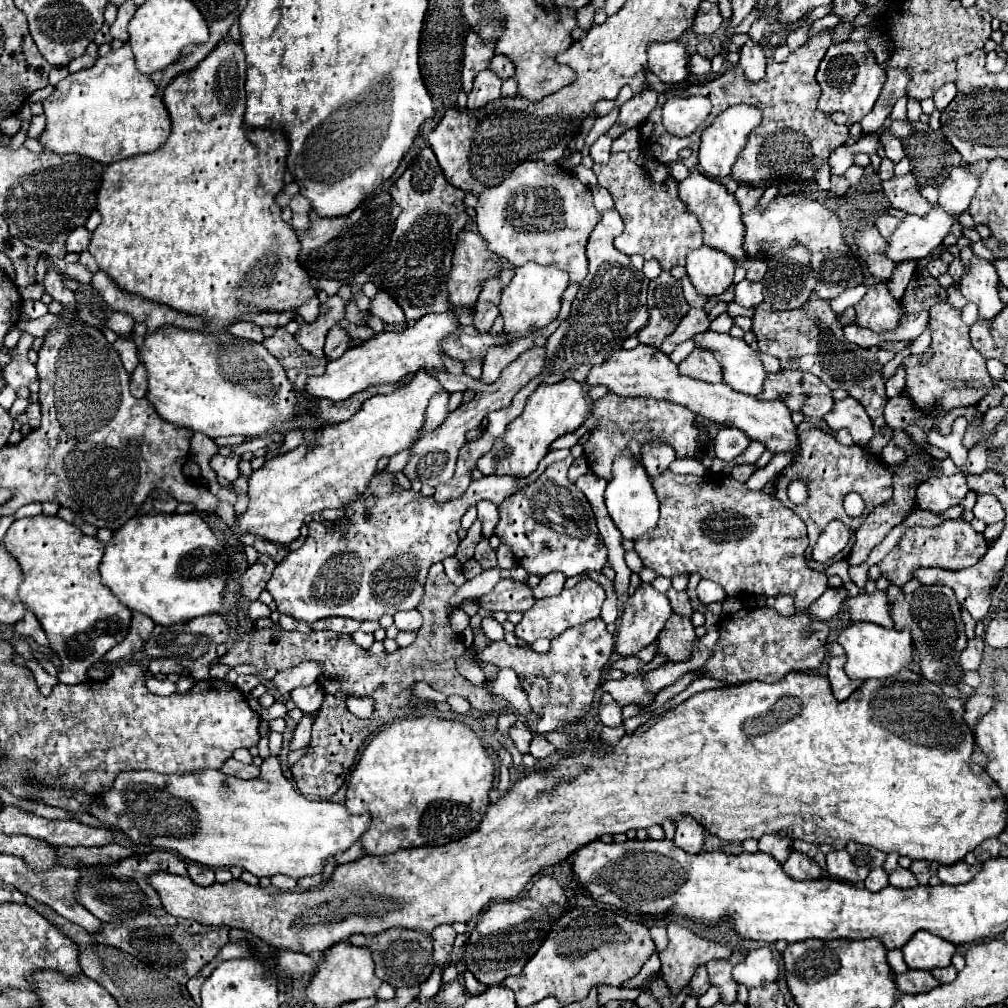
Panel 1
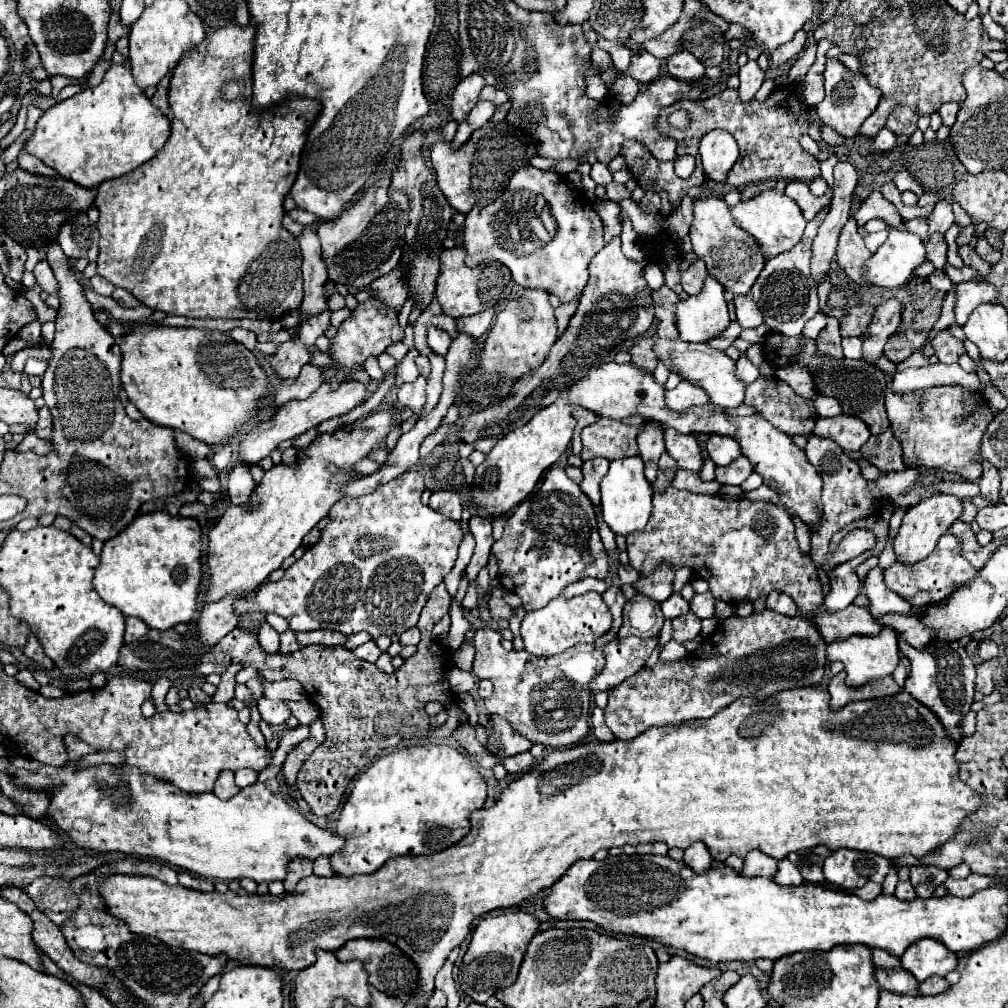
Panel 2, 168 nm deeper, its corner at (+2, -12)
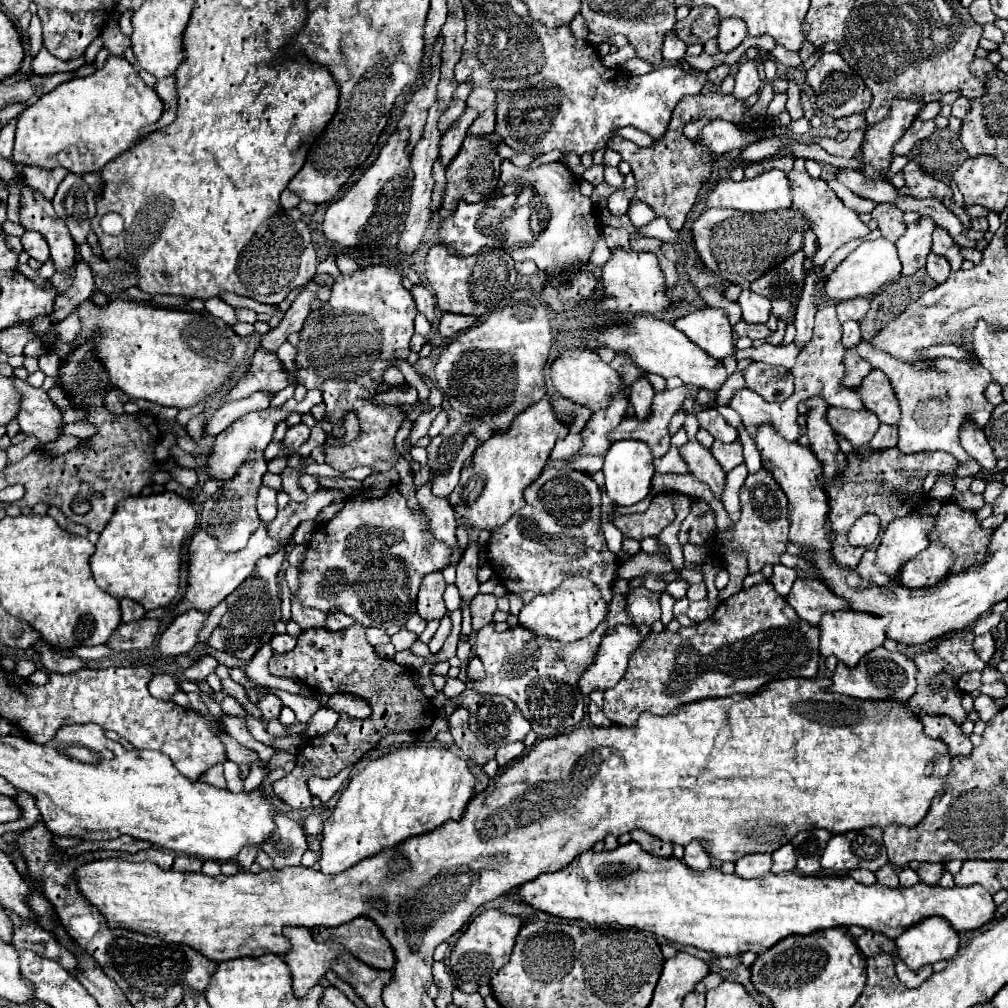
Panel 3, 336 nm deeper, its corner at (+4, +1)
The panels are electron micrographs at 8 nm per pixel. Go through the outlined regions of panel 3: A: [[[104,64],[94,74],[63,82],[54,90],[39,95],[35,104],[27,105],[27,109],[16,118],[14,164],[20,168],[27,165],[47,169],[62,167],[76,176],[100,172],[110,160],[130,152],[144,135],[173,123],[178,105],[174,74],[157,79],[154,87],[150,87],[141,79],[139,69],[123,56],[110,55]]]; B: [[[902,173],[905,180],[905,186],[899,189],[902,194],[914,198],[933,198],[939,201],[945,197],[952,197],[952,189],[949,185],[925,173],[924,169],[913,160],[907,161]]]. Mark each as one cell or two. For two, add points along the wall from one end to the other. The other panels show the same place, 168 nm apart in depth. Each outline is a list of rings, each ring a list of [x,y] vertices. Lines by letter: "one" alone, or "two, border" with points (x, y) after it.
A: two, border (154, 87), (154, 92), (162, 102), (163, 111), (156, 121), (139, 133), (142, 136)
B: one

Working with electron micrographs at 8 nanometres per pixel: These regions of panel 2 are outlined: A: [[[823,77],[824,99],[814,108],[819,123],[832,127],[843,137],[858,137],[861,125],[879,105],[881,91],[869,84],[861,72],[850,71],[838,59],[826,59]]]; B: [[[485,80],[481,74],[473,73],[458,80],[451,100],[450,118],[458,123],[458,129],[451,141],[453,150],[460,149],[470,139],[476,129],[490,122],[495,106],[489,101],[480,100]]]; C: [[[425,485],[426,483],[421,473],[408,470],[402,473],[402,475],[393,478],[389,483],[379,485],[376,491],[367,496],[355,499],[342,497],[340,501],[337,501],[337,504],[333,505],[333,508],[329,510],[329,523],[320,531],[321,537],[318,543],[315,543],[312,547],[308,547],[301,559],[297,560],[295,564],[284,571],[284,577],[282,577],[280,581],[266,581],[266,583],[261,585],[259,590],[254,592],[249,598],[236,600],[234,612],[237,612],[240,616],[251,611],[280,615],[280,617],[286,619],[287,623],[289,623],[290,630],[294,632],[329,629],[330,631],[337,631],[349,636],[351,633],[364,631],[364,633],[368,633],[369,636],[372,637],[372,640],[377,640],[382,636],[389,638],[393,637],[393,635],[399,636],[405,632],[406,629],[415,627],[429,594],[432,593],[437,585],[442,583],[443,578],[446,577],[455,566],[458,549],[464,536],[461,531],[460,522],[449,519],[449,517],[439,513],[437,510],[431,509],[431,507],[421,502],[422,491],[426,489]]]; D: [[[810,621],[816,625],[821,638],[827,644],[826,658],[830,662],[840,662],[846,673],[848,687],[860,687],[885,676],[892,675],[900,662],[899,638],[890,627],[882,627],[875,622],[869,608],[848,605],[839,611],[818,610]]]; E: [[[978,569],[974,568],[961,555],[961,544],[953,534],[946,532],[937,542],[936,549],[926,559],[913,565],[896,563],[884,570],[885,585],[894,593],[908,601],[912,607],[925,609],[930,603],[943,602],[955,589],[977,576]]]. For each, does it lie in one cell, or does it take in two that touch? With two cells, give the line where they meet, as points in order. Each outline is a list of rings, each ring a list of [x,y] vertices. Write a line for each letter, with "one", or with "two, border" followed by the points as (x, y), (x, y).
A: one
B: two, border (480, 100), (469, 112), (459, 124)
C: one
D: two, border (882, 627), (875, 635), (853, 634), (833, 640), (827, 644)
E: one

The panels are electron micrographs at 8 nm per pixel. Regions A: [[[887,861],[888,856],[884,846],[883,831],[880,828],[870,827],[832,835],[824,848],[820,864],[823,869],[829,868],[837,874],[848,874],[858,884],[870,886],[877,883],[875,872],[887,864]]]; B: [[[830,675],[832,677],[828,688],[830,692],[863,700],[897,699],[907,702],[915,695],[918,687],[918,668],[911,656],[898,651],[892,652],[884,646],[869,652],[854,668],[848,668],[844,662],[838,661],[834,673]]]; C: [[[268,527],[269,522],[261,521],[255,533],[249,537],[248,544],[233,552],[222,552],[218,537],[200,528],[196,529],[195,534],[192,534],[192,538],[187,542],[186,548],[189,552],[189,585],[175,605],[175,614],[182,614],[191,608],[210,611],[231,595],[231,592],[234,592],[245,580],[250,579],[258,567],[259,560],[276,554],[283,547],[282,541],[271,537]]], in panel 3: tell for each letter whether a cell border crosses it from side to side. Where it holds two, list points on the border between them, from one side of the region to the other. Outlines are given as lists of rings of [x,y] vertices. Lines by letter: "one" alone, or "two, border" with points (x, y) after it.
A: two, border (874, 872), (865, 868), (858, 868), (849, 870), (846, 873)
B: one
C: one

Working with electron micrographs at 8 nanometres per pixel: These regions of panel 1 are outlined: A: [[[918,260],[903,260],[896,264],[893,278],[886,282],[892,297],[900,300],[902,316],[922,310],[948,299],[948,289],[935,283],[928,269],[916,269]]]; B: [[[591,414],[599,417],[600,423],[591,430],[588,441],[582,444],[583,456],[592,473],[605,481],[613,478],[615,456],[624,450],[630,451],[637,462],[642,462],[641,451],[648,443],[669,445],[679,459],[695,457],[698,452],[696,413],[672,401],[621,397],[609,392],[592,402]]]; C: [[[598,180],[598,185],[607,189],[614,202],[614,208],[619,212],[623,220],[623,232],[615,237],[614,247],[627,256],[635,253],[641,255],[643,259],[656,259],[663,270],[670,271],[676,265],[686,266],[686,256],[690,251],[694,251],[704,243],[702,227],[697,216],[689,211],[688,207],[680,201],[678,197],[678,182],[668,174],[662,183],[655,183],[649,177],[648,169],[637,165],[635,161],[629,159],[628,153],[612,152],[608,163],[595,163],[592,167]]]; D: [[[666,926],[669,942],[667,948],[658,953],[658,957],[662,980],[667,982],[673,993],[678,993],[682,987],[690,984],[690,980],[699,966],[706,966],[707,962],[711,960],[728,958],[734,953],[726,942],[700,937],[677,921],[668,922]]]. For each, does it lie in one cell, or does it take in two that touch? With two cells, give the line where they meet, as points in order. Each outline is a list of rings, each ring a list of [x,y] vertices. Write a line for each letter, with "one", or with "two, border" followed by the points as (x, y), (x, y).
A: two, border (916, 269), (903, 289), (900, 299)
B: one
C: one
D: one

